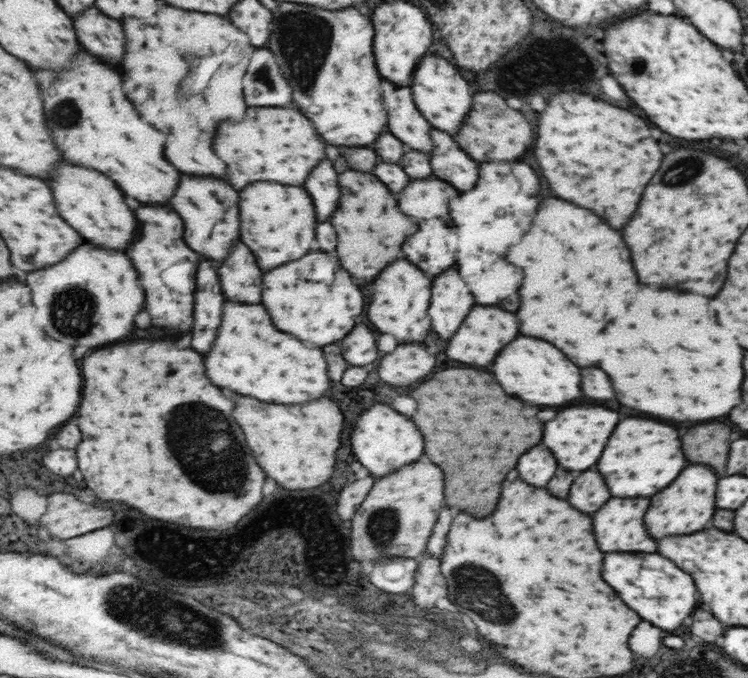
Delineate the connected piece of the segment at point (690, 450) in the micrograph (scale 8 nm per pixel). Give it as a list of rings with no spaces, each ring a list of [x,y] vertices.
[[[699,424],[691,426],[681,440],[685,440],[685,456],[691,464],[709,464],[717,476],[725,474],[727,450],[731,442],[731,430],[723,424]]]

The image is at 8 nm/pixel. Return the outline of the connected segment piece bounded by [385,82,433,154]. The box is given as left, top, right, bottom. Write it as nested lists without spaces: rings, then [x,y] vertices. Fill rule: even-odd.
[[[385,82],[385,108],[389,108],[389,132],[409,148],[429,154],[433,148],[429,138],[431,126],[413,106],[409,88],[397,88]]]

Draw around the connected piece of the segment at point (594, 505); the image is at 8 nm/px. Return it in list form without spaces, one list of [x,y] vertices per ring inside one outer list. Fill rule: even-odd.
[[[589,470],[581,472],[573,480],[567,500],[573,504],[573,508],[581,508],[581,512],[595,512],[605,500],[609,500],[609,492],[601,476],[595,470]]]

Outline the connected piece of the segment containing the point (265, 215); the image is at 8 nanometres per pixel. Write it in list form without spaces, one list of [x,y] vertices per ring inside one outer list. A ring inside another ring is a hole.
[[[257,182],[241,192],[241,220],[243,220],[243,242],[237,244],[231,258],[223,262],[221,280],[225,294],[233,302],[261,304],[261,272],[273,270],[289,260],[297,260],[311,250],[315,240],[315,212],[311,198],[303,188],[281,186],[273,182]],[[253,248],[253,252],[249,250]],[[261,264],[261,272],[257,270]]]

